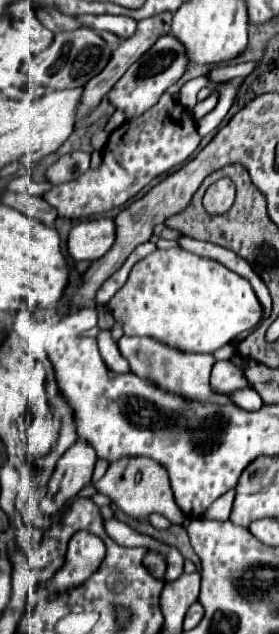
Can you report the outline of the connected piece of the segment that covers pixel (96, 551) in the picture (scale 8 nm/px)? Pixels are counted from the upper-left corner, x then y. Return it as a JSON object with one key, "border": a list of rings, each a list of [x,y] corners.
{"border":[[[77,532],[69,542],[65,566],[47,583],[42,584],[42,590],[37,589],[27,595],[26,610],[33,611],[45,597],[60,594],[63,588],[67,590],[83,584],[99,568],[99,564],[103,562],[103,554],[105,544],[97,536],[89,532]]]}

